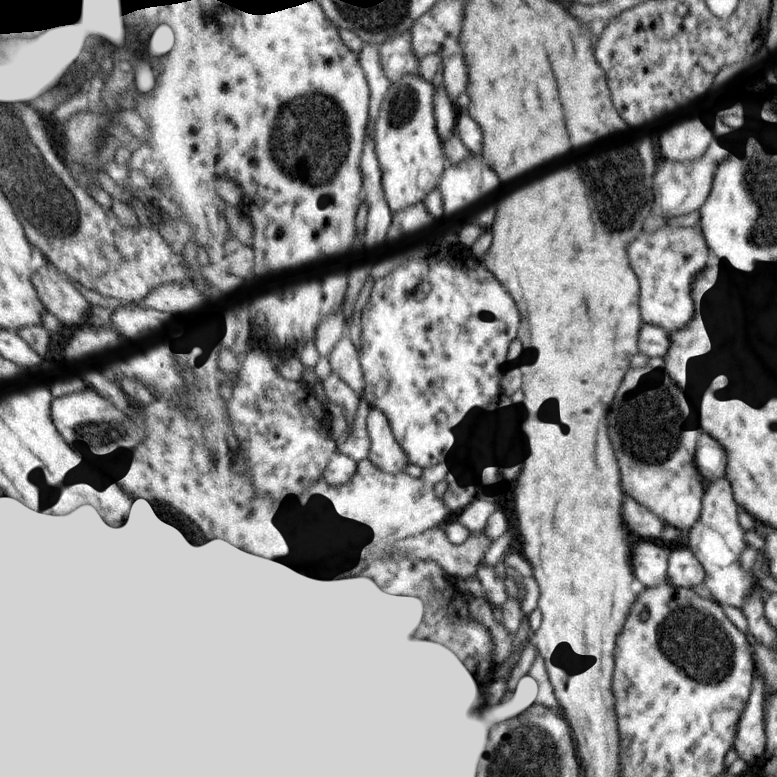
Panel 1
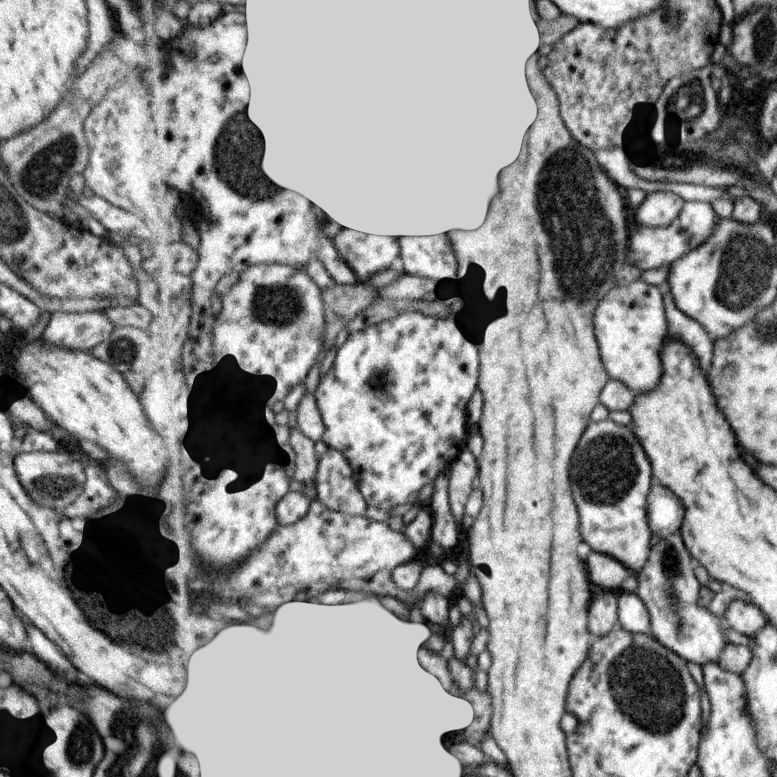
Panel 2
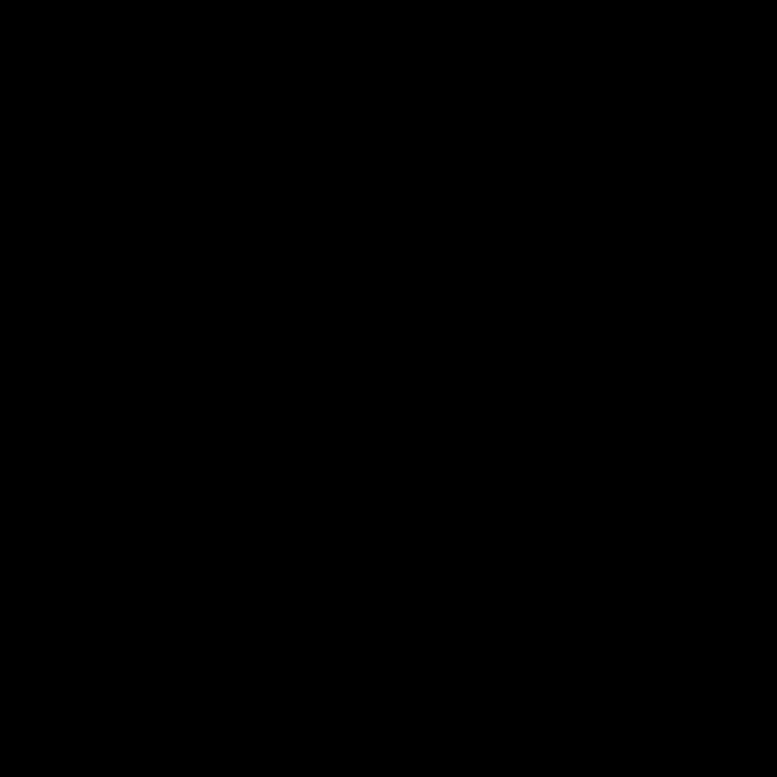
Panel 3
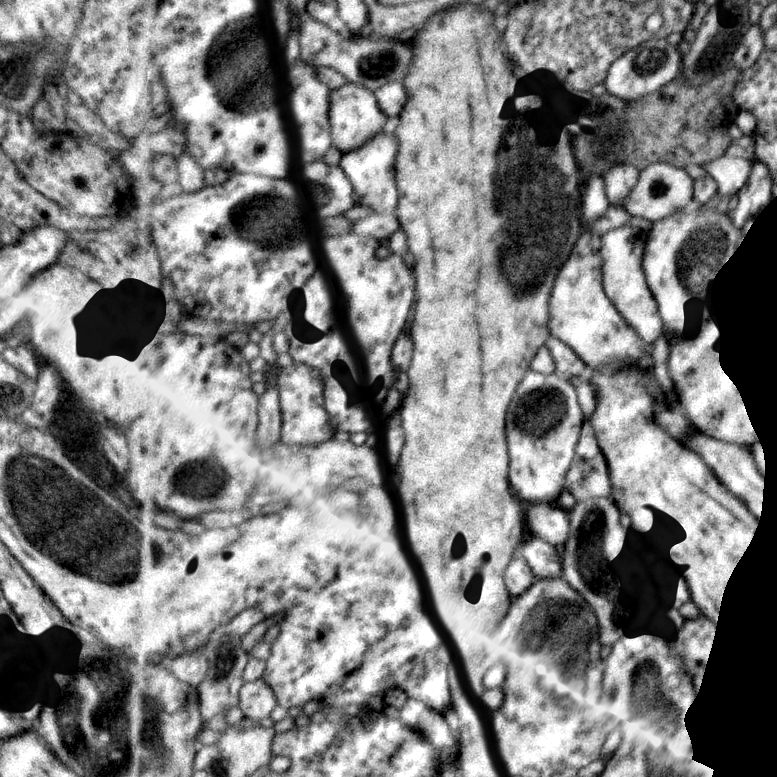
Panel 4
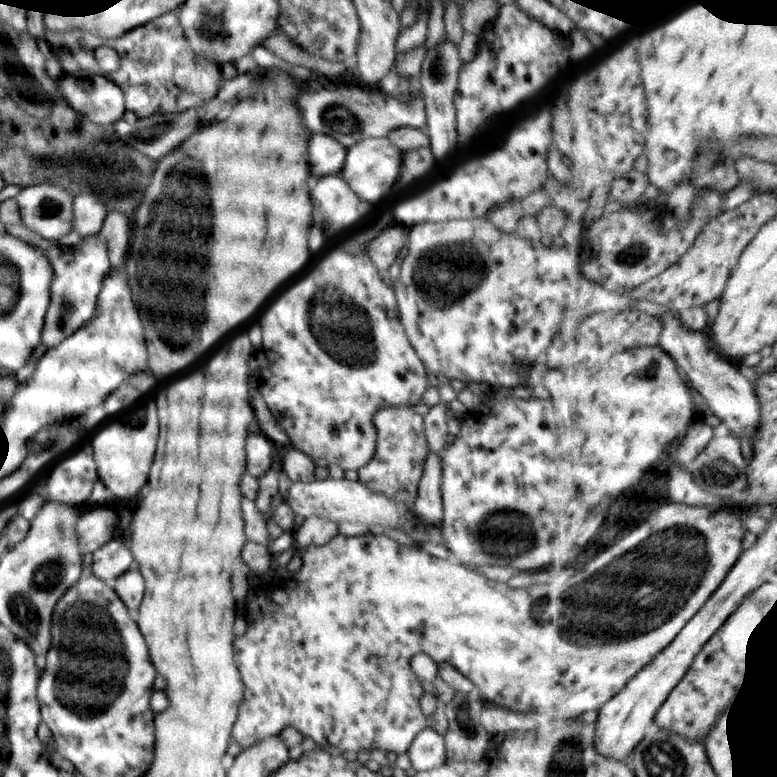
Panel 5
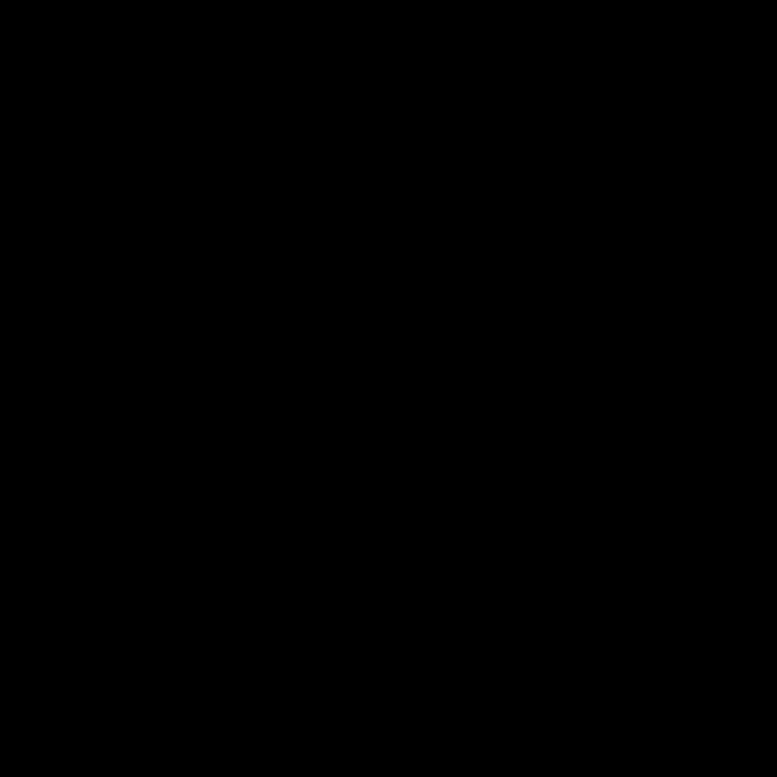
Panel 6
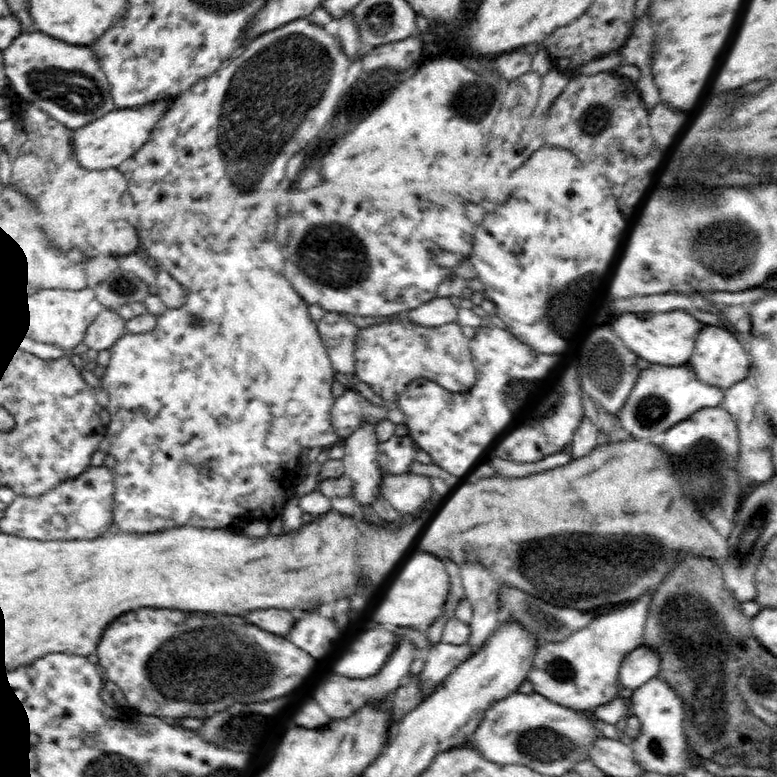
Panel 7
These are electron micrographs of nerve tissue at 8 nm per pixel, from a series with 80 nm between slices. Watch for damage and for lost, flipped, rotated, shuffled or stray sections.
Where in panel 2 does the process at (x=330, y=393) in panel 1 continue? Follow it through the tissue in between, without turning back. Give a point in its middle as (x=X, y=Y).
(x=307, y=461)

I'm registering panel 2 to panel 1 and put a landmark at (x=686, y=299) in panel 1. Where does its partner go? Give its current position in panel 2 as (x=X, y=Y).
(x=646, y=352)

